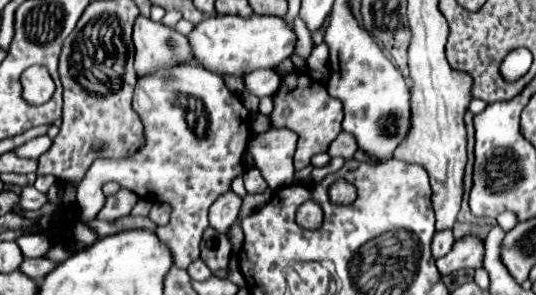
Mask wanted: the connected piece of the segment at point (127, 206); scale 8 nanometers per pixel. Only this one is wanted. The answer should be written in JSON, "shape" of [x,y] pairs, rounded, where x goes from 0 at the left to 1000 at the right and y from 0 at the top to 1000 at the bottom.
{"shape":[[[224,641],[220,654],[198,668],[198,688],[194,688],[194,702],[187,708],[187,722],[179,736],[190,742],[190,749],[224,742],[224,736],[231,736],[231,729],[239,729],[246,715],[254,681],[257,681],[257,668],[246,647]]]}

